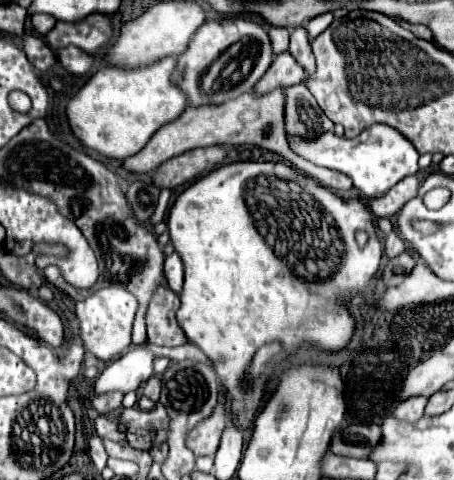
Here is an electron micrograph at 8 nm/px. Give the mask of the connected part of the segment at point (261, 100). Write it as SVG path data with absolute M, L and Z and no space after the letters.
M275 88L267 94L255 94L253 90L237 96L235 100L223 102L223 104L207 104L207 106L189 106L187 112L179 120L173 120L171 124L165 124L163 130L155 132L155 136L147 142L147 148L143 152L127 158L123 166L131 172L153 172L159 168L165 160L179 156L187 150L203 148L203 146L215 146L215 144L233 144L233 146L255 146L261 150L269 150L287 162L291 162L297 170L311 176L313 180L319 180L321 186L329 188L331 192L347 192L353 184L349 176L343 176L335 170L319 168L303 158L299 158L287 144L285 138L285 88Z

